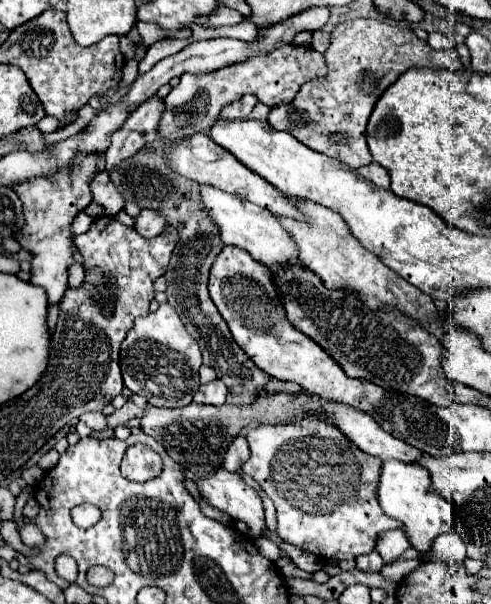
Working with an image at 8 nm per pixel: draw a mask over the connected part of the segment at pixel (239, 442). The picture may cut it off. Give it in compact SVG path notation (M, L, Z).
M239 435L239 437L235 437L235 439L231 441L231 445L227 447L225 459L223 459L223 467L225 467L227 471L239 471L241 465L247 461L247 457L249 457L249 445L247 445L245 437Z

